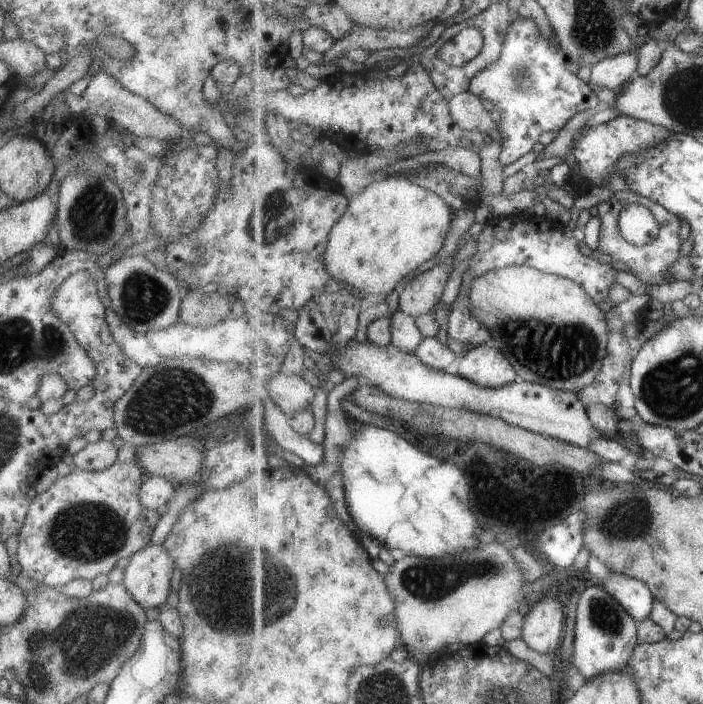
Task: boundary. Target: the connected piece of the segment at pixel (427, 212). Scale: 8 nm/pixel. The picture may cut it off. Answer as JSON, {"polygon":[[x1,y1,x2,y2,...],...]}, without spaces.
{"polygon":[[392,176,373,181,350,200,345,217,333,229,327,264,335,278,356,286,362,292,362,298,369,294,389,295,398,288,398,284,403,282,407,274,436,257,446,244,456,212,443,194,429,190,407,177]]}

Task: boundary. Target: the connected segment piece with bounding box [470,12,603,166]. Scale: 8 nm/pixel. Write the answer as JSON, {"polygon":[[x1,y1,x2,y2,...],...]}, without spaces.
{"polygon":[[527,12,514,22,505,42,502,57,472,80,470,91,479,98,489,99,502,112,500,141,503,142,502,164,504,166,510,166,526,154,530,154,545,132,562,131,570,122,570,118,574,118,579,112,588,112,590,109,599,109,603,106,600,96,594,92,595,89,591,84,580,78,581,67,581,63,570,59,558,38,546,40,542,36,540,26]]}

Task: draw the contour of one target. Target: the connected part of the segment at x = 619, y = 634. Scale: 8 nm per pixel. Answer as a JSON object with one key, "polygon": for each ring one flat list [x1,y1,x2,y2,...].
{"polygon":[[596,585,586,589,577,608,577,635,575,653,572,656,577,670,592,681,607,673,624,671,631,666,634,652,639,648,640,624,633,615,604,586]]}

